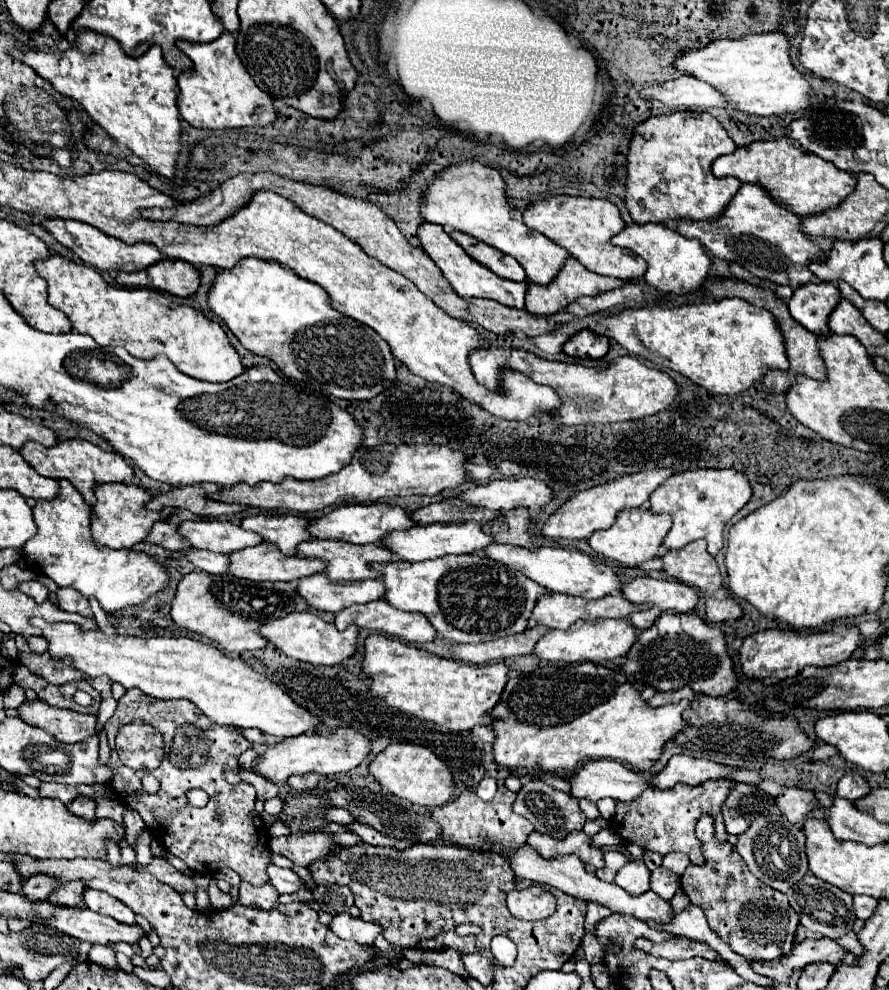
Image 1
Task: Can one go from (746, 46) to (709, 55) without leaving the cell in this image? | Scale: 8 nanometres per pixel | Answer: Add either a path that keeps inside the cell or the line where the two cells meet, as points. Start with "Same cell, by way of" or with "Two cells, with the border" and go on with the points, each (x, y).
Same cell, by way of (728, 46)

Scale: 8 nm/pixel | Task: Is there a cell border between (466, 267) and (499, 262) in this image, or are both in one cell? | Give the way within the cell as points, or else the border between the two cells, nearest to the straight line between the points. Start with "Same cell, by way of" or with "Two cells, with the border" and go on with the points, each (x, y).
Two cells, with the border (456, 242), (464, 248), (468, 256), (471, 256), (477, 263), (484, 265), (485, 269), (492, 270), (494, 274), (502, 278), (519, 282)

